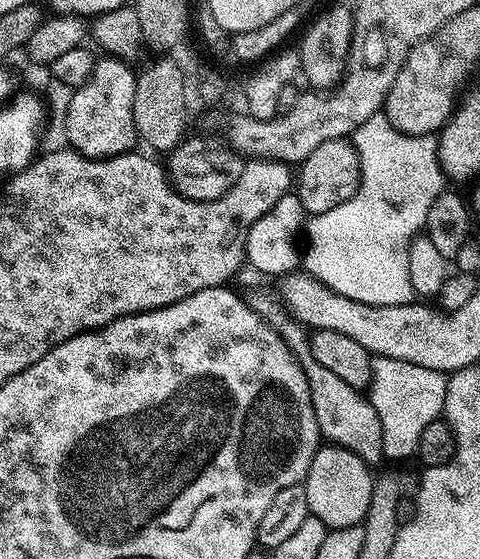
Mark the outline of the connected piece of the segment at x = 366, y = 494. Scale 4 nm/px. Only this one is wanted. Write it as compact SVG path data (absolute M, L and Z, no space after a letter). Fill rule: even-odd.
M336 446L318 447L303 481L310 513L323 521L329 530L362 523L371 506L375 479L374 473L369 472L372 472L370 465L363 463L351 450Z

